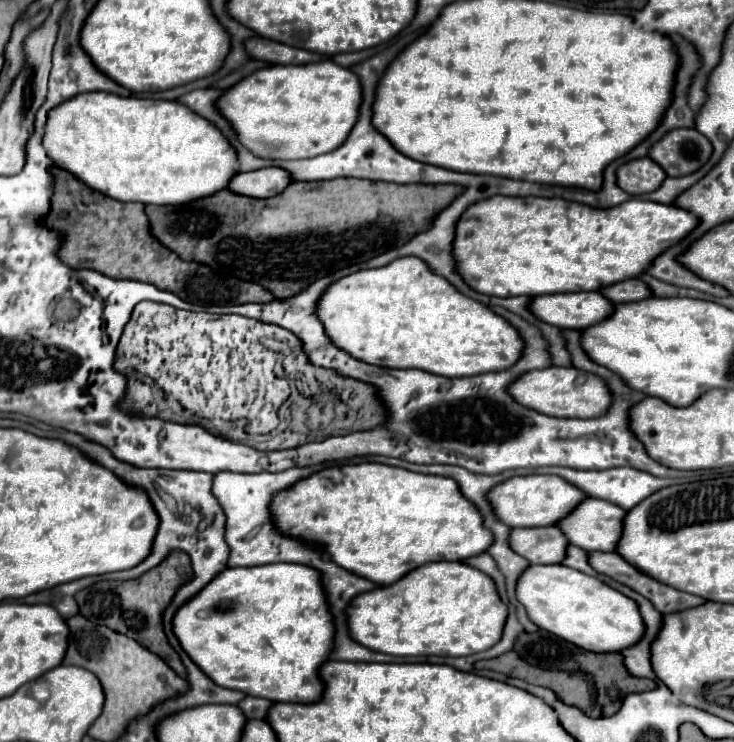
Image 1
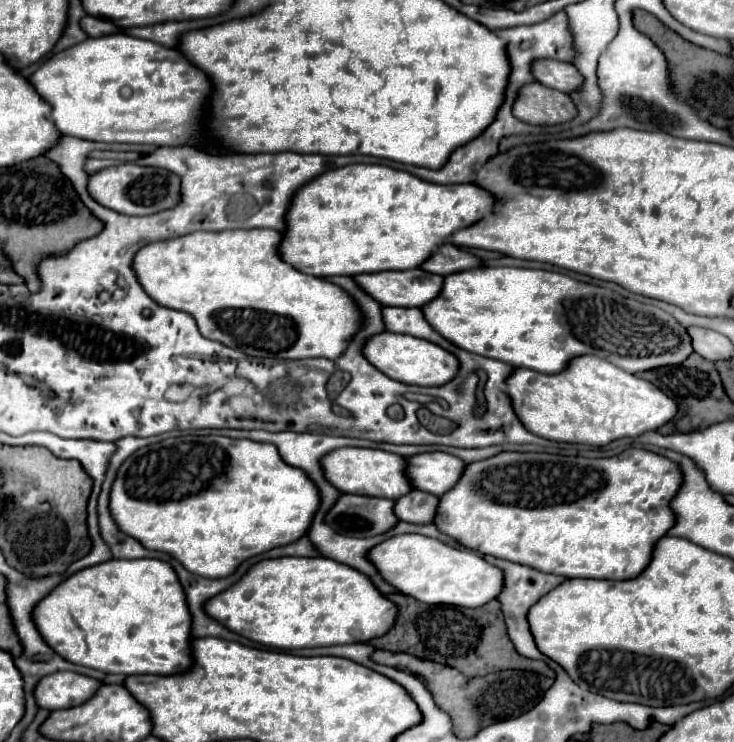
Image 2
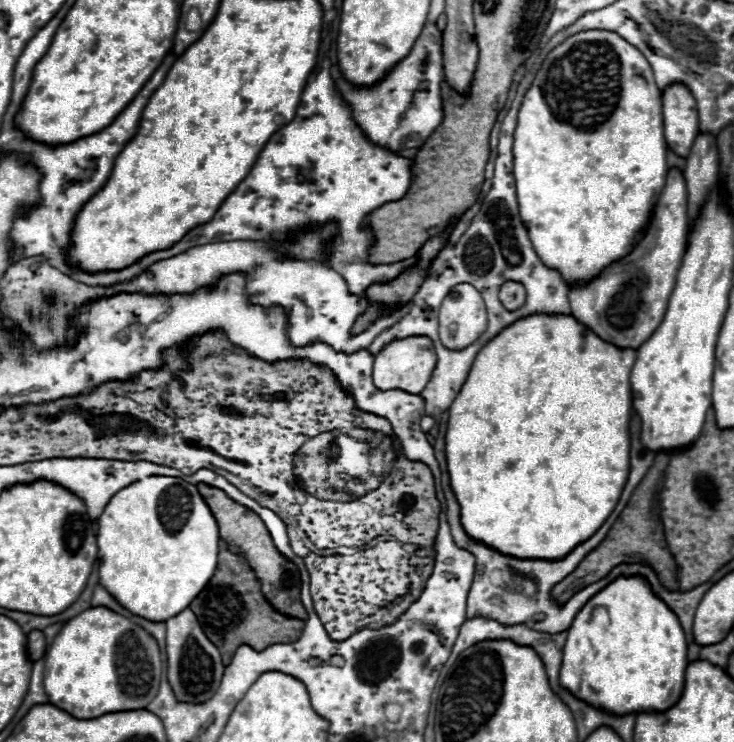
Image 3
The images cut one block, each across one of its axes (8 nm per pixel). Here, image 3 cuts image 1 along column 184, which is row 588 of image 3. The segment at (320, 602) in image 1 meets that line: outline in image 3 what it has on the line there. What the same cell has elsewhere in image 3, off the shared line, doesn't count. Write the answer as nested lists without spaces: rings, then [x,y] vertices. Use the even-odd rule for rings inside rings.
[[[618,576],[604,590],[594,594],[574,616],[562,656],[560,682],[580,700],[596,704],[606,712],[660,712],[674,706],[684,690],[684,670],[688,666],[688,644],[678,616],[666,602],[656,600],[650,584],[642,576]]]

